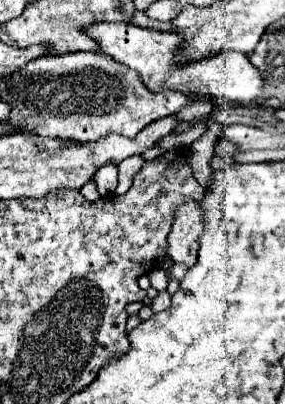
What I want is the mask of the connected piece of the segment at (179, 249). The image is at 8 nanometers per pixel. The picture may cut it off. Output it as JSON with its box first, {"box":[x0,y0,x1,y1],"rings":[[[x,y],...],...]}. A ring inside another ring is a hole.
{"box":[168,202,204,268],"rings":[[[198,202],[180,206],[168,236],[168,256],[191,268],[198,258],[198,238],[204,234],[204,212]]]}

